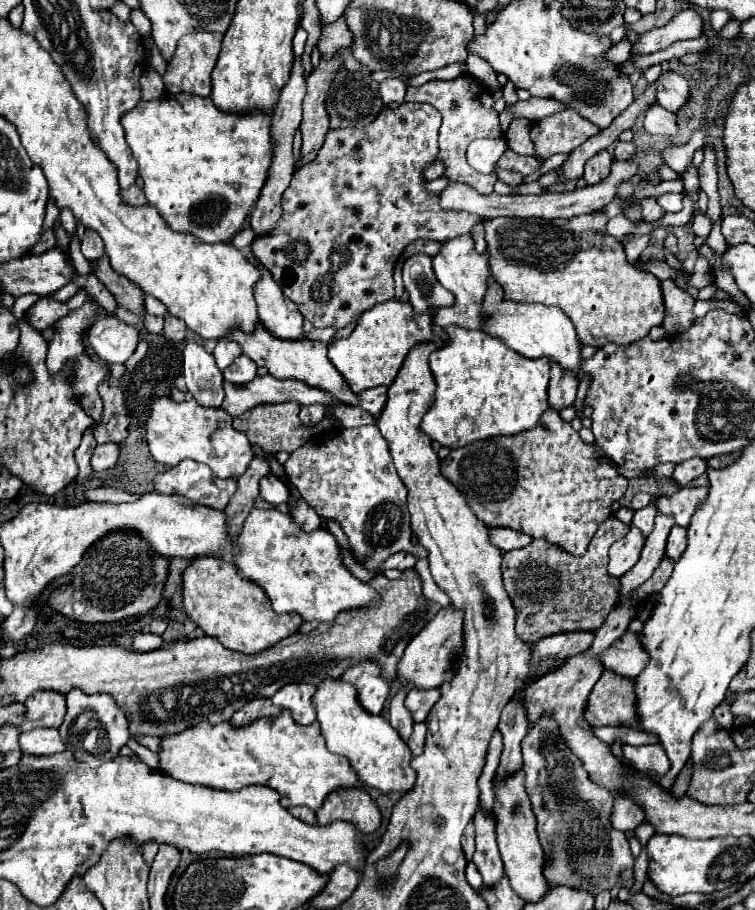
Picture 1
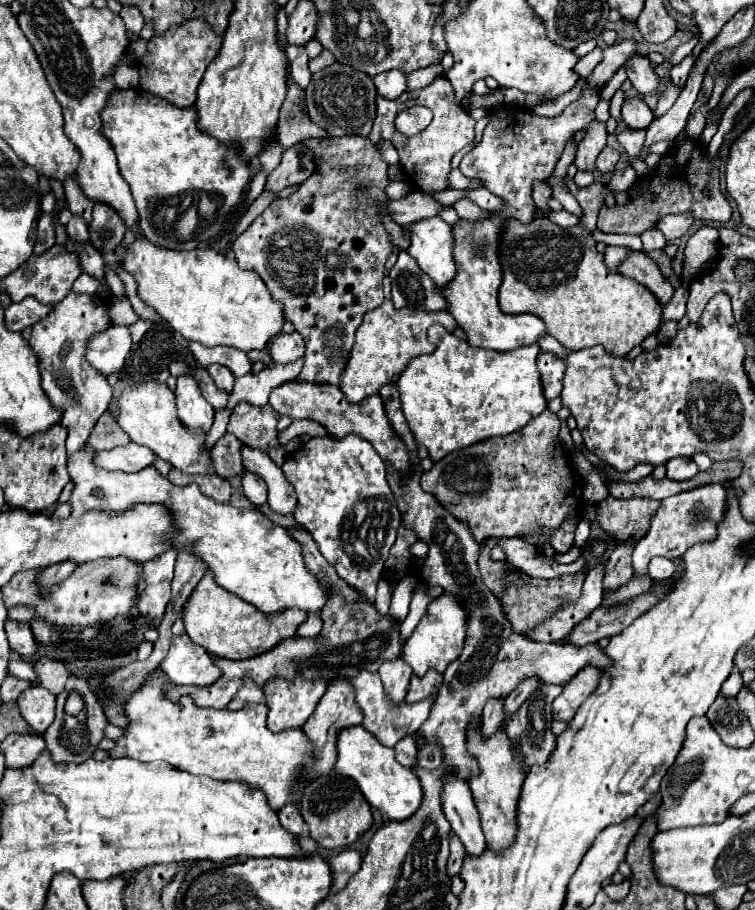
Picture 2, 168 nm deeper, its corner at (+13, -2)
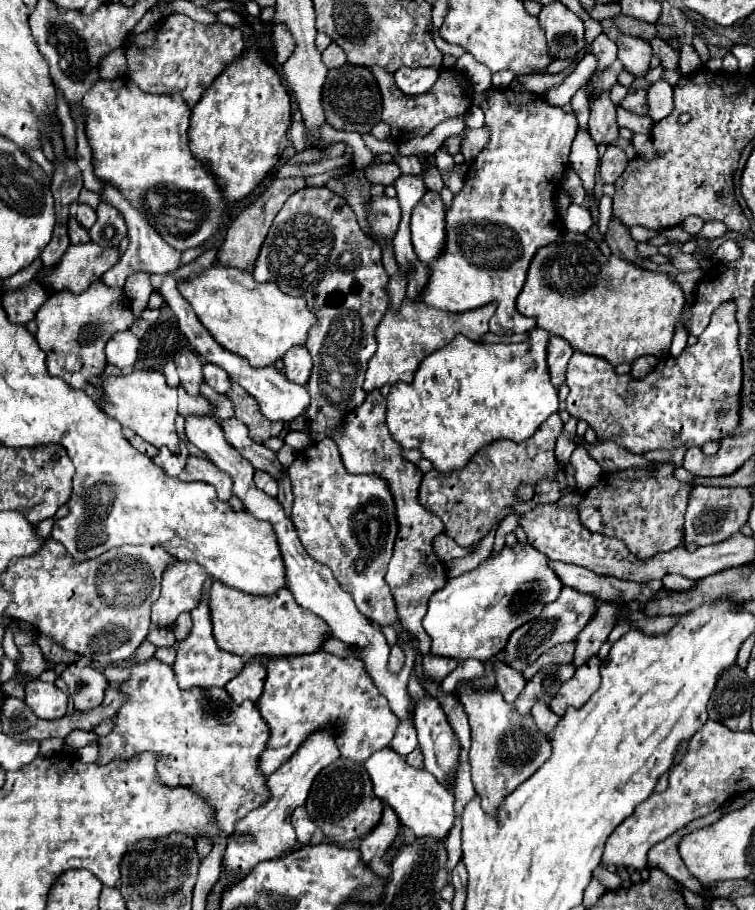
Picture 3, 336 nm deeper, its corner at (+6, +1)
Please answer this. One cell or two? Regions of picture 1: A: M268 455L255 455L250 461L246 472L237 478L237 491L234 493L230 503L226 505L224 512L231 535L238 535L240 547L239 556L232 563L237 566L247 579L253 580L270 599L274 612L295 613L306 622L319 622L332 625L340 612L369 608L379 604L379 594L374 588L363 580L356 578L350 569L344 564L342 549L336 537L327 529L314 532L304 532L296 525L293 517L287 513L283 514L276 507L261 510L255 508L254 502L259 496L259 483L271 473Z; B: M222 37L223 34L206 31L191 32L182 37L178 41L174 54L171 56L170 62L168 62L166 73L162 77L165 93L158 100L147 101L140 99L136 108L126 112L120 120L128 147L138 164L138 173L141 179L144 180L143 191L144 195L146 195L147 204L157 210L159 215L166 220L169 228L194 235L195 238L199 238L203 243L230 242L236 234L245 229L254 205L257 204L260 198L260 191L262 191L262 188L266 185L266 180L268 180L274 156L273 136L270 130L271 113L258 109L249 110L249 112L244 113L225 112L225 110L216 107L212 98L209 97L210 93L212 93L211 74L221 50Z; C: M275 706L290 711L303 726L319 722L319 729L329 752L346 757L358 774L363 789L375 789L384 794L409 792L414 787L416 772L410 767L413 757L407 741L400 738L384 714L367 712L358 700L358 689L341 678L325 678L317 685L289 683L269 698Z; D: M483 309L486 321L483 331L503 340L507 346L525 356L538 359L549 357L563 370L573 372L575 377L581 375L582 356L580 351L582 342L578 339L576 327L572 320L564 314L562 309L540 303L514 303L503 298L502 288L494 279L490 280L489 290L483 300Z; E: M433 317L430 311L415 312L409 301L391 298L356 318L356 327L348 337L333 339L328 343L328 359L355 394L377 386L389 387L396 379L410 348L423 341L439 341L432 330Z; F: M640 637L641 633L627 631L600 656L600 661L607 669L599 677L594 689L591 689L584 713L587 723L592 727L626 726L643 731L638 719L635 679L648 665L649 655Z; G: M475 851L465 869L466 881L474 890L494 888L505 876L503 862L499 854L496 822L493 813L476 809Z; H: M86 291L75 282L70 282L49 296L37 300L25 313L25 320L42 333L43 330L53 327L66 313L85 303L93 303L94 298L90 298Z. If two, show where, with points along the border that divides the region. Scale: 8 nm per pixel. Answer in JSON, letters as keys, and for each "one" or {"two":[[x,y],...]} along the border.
{"A":{"two":[[254,506],[245,518],[238,535]]},"B":{"two":[[165,91],[172,93],[185,92],[208,97]]},"C":{"two":[[317,685],[310,699],[316,720]]},"D":"one","E":"one","F":{"two":[[607,669],[621,675],[634,679]]},"G":{"two":[[470,861],[474,864],[482,878],[482,888]]},"H":{"two":[[80,288],[63,301],[48,297]]}}

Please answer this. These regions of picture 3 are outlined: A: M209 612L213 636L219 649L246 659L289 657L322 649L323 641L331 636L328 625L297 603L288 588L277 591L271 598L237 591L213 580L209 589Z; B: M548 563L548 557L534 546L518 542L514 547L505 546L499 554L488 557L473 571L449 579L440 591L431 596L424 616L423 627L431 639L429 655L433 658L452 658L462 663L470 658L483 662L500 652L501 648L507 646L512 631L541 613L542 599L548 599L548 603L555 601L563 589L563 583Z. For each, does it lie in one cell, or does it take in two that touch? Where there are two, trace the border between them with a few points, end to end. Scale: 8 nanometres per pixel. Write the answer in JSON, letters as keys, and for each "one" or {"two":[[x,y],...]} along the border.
{"A":"one","B":"one"}

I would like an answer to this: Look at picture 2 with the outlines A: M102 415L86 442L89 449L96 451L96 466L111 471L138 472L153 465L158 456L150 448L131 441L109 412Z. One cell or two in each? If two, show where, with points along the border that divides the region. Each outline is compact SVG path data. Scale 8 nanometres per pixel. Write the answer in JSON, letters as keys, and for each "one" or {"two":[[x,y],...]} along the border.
{"A":{"two":[[132,441],[126,445],[96,452]]}}

